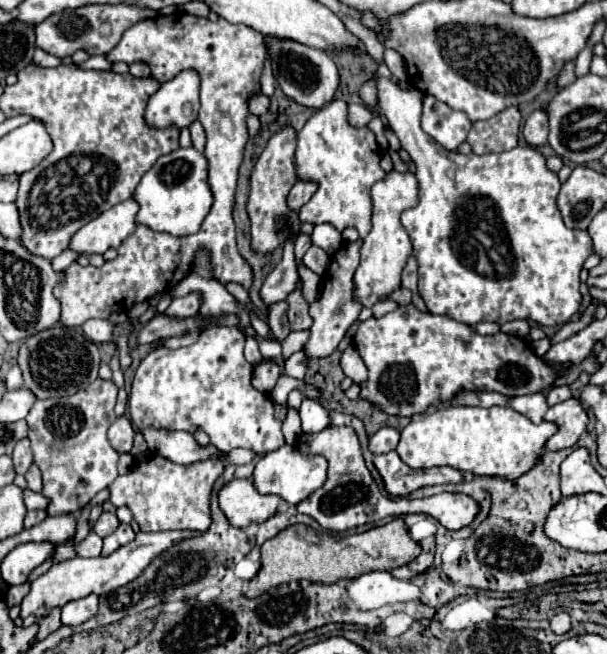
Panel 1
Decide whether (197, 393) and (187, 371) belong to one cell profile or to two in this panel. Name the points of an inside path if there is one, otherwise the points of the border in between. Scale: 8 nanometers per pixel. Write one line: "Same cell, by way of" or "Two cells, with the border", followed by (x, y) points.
Same cell, by way of (192, 390)

